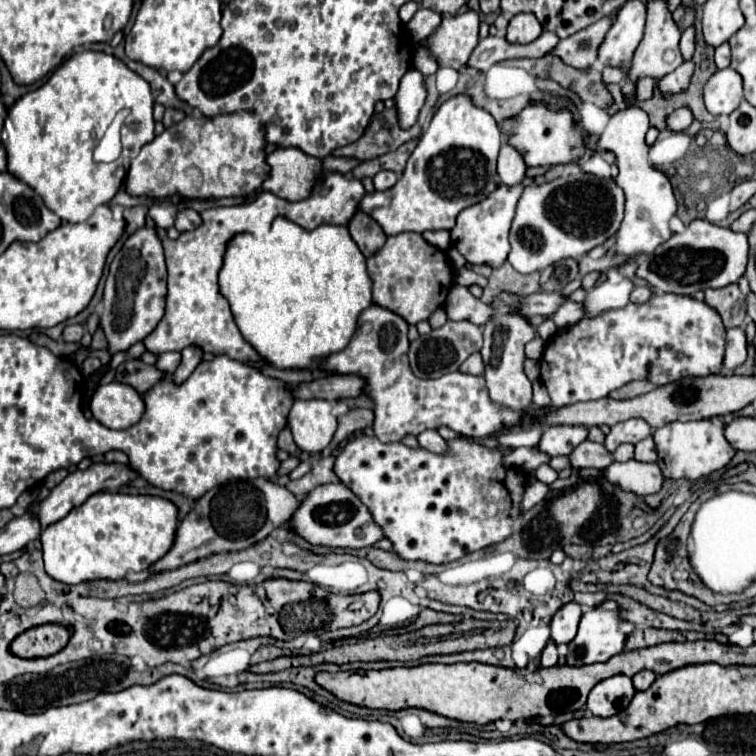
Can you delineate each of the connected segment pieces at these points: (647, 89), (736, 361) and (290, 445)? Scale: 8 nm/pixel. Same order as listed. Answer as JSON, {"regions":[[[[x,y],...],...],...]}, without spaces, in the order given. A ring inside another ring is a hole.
{"regions":[[[[643,77],[641,81],[637,81],[637,99],[639,101],[651,99],[653,97],[653,87],[655,87],[655,83],[651,81],[651,77]]],[[[733,327],[727,331],[727,349],[725,349],[725,367],[735,369],[747,359],[747,335],[743,327]]],[[[283,429],[283,431],[279,433],[277,447],[279,447],[279,449],[283,449],[283,451],[287,451],[287,453],[293,453],[293,451],[297,449],[297,447],[295,447],[295,443],[293,443],[293,437],[291,437],[291,431],[289,431],[289,429]]]]}

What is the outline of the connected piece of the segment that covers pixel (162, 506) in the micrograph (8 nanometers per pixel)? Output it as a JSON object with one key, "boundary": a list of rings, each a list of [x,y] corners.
{"boundary":[[[109,491],[95,493],[81,507],[73,509],[67,517],[49,525],[41,533],[45,571],[55,581],[61,581],[67,585],[77,585],[77,583],[95,581],[95,579],[123,579],[131,571],[149,569],[173,547],[177,523],[179,523],[179,507],[169,499],[153,497],[153,495],[109,493]]]}

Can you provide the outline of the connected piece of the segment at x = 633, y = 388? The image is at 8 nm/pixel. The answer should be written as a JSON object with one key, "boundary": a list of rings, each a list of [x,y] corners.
{"boundary":[[[631,381],[627,385],[623,385],[621,389],[615,389],[609,393],[611,399],[631,399],[637,395],[645,395],[653,389],[653,385],[649,385],[649,381]]]}

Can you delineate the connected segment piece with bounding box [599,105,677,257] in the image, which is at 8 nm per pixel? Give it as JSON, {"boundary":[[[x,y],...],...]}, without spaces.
{"boundary":[[[627,105],[609,119],[609,125],[601,133],[599,141],[603,149],[611,149],[615,153],[617,157],[615,163],[619,167],[619,175],[615,181],[625,191],[625,217],[617,231],[615,243],[615,253],[625,257],[637,253],[651,253],[661,243],[665,243],[671,237],[667,223],[677,211],[677,201],[669,179],[649,161],[649,145],[645,143],[647,129],[649,129],[647,113],[637,105]]]}

